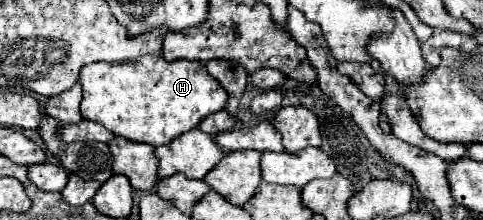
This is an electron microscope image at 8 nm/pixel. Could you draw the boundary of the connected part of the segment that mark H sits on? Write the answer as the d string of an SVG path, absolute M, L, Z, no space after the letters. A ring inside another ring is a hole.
M142 56L138 60L120 62L120 64L108 64L108 62L88 64L82 68L80 84L84 90L84 98L80 102L84 118L102 124L116 136L124 136L132 142L144 142L152 146L170 144L180 134L196 128L208 114L224 110L228 102L226 90L222 90L216 78L210 78L202 62L186 62L186 60L166 62L162 56Z

